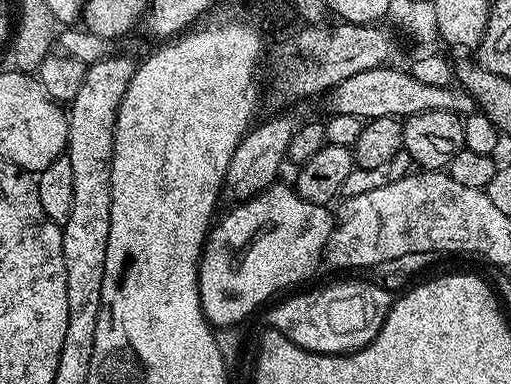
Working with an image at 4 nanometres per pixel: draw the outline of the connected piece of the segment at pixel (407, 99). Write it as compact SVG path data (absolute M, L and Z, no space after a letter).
M394 65L377 67L376 69L364 69L364 73L355 73L353 77L348 77L340 81L340 85L331 87L325 96L327 112L330 115L347 115L356 117L363 121L369 121L376 117L409 117L421 111L447 111L459 117L471 115L476 110L474 98L467 91L462 90L457 85L441 87L440 85L423 85L421 81L416 81L409 73L409 70L397 71Z

